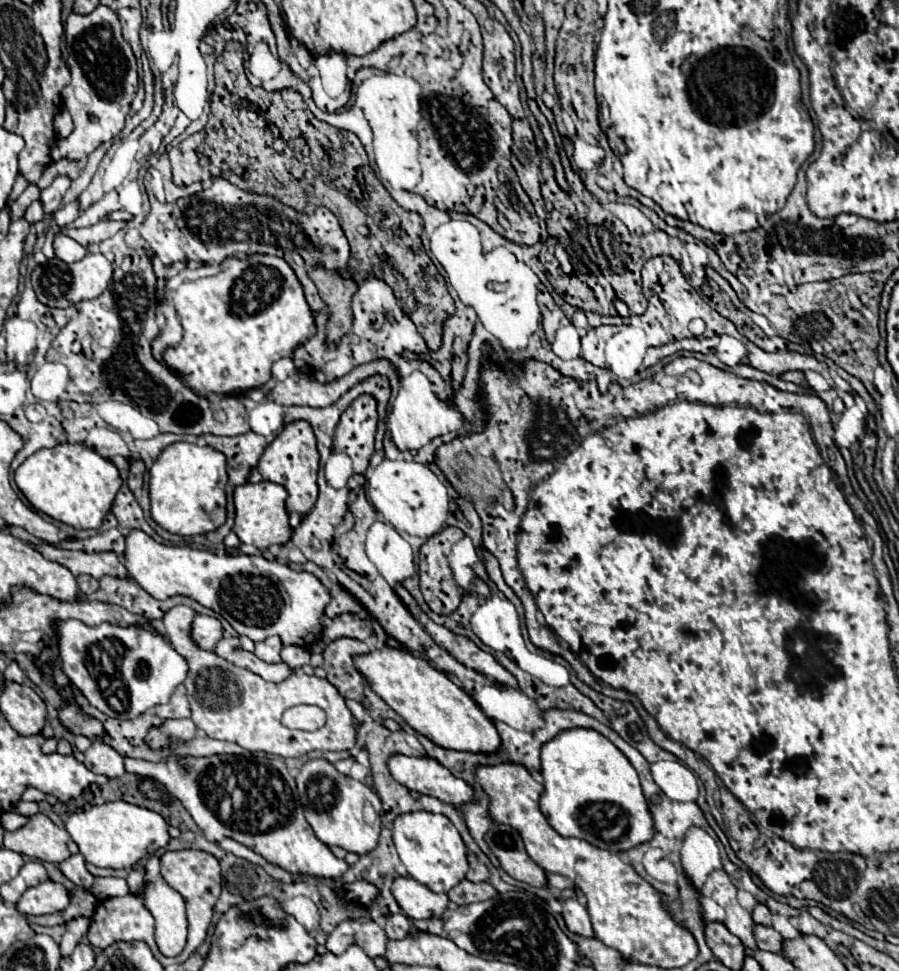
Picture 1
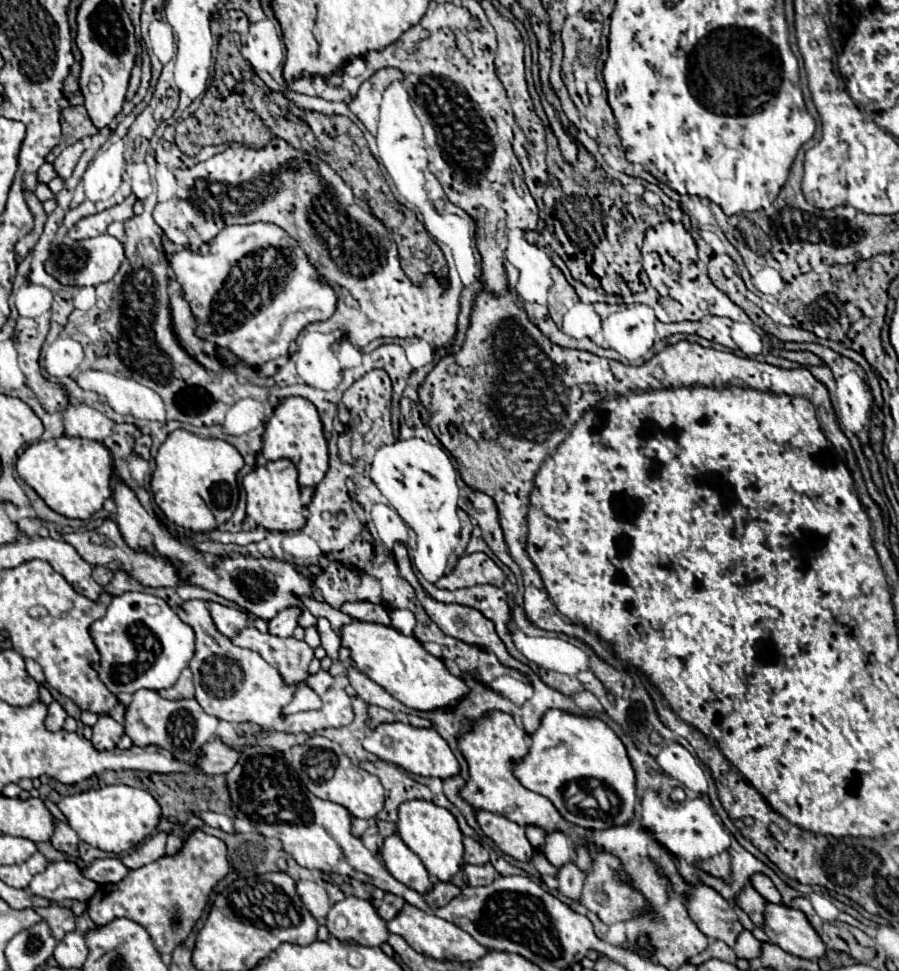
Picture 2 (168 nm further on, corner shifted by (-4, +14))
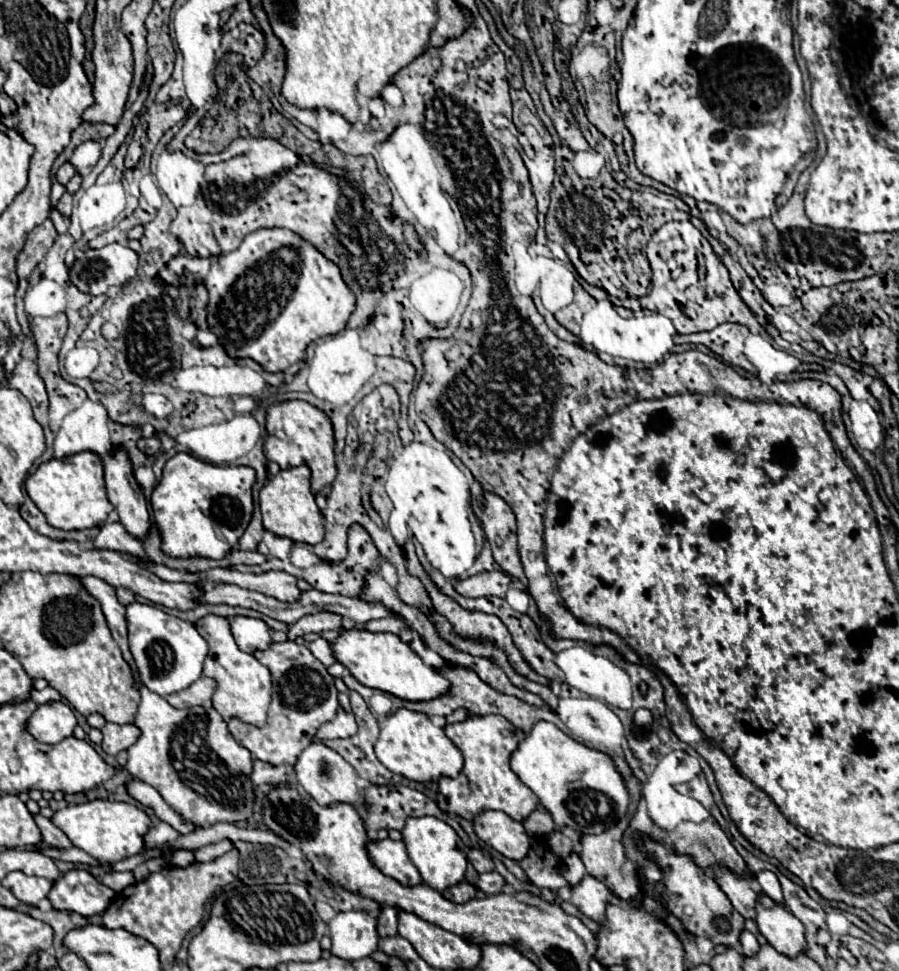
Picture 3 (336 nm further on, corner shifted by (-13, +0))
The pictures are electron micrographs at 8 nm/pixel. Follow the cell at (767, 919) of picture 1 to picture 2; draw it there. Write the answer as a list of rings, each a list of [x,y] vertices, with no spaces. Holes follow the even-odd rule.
[[[754,873],[752,879],[750,879],[750,883],[754,885],[754,889],[758,889],[758,893],[760,893],[766,901],[770,901],[770,903],[780,903],[780,901],[782,901],[778,889],[774,887],[774,883],[772,883],[764,873]]]

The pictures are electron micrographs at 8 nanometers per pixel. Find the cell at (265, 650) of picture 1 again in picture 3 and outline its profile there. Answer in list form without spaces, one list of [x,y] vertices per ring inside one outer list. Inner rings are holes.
[[[319,611],[315,615],[305,615],[297,623],[293,623],[287,629],[287,635],[289,635],[289,641],[295,641],[297,637],[303,637],[311,631],[323,633],[327,629],[341,629],[341,617],[335,613],[329,613],[329,611]]]

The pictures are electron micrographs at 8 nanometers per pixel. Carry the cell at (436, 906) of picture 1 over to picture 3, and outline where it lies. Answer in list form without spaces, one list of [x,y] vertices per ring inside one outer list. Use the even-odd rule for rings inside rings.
[[[391,839],[369,841],[367,851],[381,873],[393,877],[405,887],[415,887],[421,883],[421,875],[417,867],[411,863],[403,841],[391,841]]]

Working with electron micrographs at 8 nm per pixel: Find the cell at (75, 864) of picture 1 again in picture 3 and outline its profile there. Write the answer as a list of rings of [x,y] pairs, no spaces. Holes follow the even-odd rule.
[[[35,815],[35,823],[39,825],[41,833],[43,833],[43,841],[55,849],[71,849],[73,843],[67,839],[67,835],[63,831],[59,831],[59,827],[55,827],[49,819],[45,819],[43,815]]]

